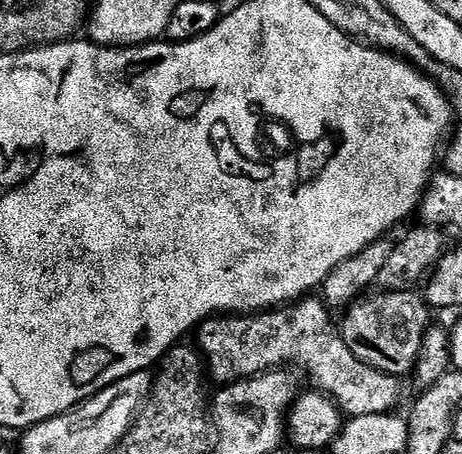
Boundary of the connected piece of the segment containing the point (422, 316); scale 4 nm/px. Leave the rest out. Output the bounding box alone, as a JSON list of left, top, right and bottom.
[340,292,431,377]

